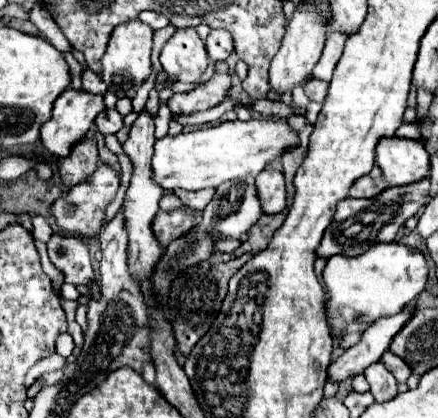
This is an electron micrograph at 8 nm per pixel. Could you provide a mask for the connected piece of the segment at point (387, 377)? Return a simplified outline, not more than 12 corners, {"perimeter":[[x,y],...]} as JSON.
{"perimeter":[[383,362],[371,364],[363,376],[375,402],[397,396],[397,380]]}

